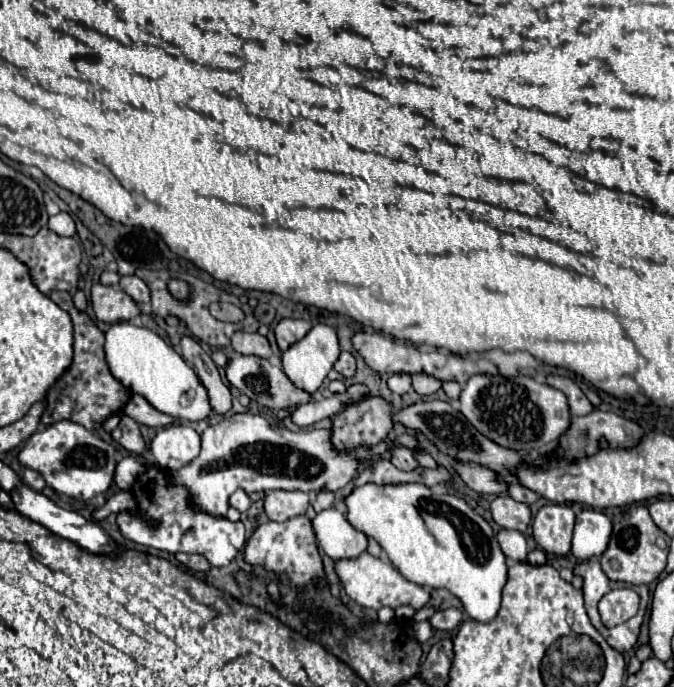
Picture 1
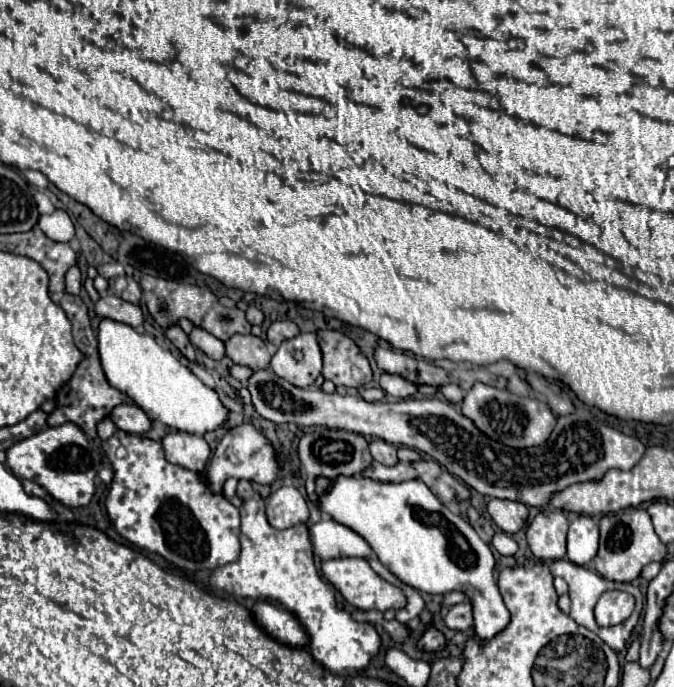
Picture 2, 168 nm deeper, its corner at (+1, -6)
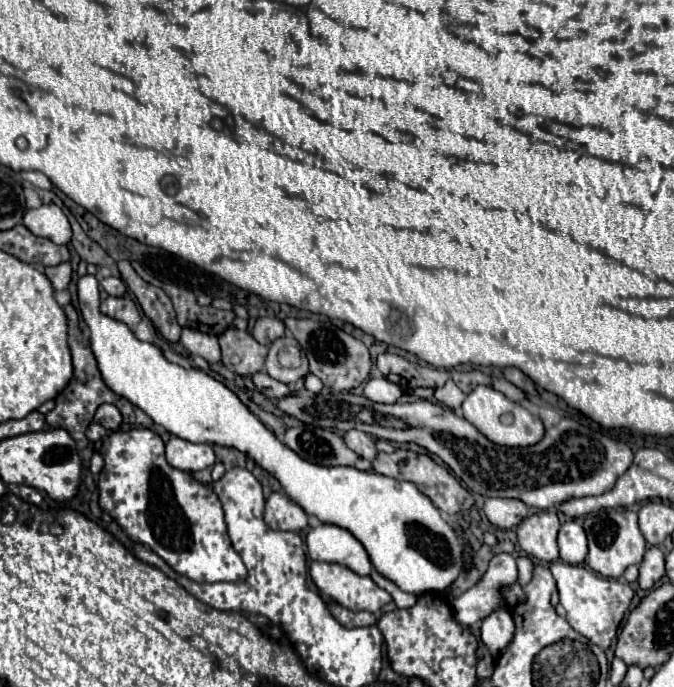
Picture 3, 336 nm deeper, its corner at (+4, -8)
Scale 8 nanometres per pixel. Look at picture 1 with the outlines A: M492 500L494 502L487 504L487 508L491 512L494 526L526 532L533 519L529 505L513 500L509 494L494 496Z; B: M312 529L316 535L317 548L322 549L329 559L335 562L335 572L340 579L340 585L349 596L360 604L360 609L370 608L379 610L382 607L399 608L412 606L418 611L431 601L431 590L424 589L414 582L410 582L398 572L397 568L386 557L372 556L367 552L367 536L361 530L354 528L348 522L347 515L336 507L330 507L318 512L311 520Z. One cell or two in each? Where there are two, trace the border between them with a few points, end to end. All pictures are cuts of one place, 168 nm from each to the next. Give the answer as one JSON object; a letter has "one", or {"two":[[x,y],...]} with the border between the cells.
{"A":"one","B":{"two":[[366,551],[364,550],[356,557],[338,559],[336,561]]}}

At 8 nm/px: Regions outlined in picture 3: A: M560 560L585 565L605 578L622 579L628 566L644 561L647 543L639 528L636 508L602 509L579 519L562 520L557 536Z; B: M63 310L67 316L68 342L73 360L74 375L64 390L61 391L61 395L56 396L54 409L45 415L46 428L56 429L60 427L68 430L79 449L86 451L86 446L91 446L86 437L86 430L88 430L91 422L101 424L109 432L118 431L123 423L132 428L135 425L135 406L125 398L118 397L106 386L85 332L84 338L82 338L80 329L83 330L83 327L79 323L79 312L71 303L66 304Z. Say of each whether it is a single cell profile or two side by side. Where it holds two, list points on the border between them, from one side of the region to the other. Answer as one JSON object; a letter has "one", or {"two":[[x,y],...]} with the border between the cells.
{"A":{"two":[[582,520],[588,550],[584,560],[585,564]]},"B":{"two":[[93,421],[93,413],[106,402],[113,403],[118,407],[123,422]]}}

